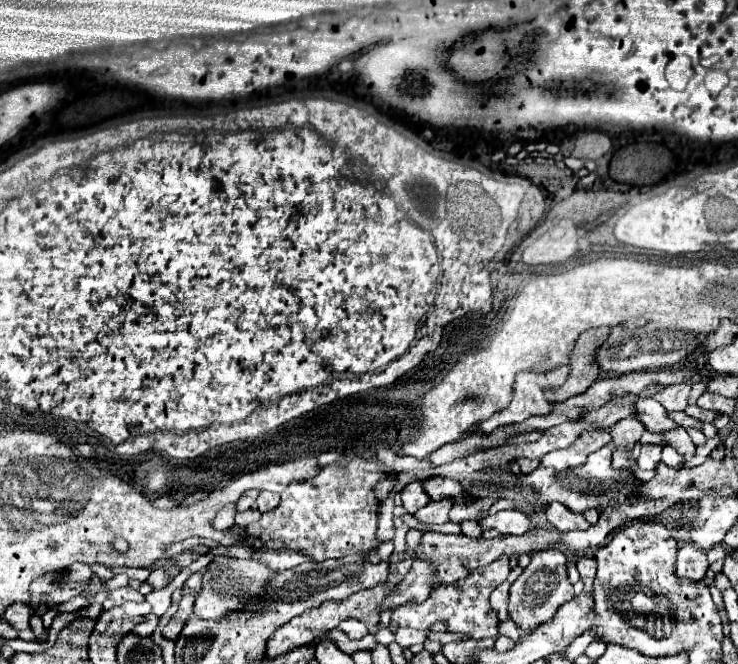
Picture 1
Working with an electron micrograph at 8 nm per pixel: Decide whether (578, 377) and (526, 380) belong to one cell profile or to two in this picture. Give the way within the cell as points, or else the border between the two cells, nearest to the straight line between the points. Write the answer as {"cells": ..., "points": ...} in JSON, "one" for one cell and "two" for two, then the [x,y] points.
{"cells":"two","points":[[552,404],[545,397],[544,392],[548,388],[556,389],[563,385],[567,375],[570,373],[568,364]]}

